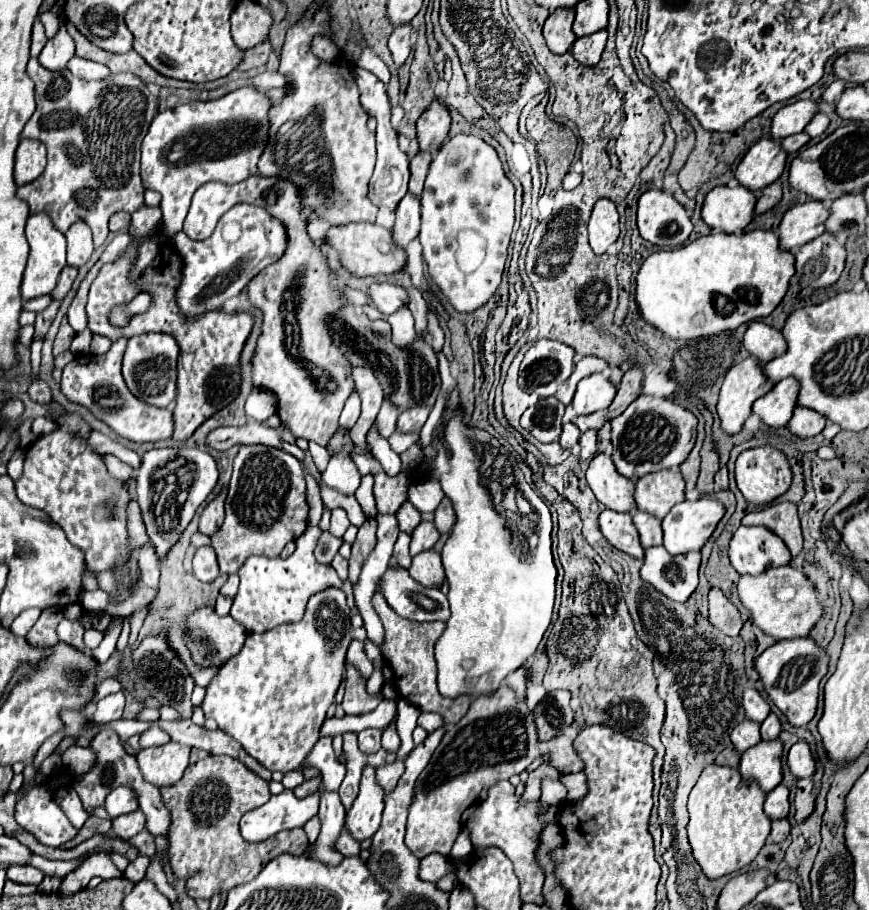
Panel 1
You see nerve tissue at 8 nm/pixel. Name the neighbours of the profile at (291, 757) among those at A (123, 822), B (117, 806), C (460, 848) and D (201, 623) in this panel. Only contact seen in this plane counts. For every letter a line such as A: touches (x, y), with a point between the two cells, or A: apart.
A: apart
B: apart
C: apart
D: touches (237, 652)

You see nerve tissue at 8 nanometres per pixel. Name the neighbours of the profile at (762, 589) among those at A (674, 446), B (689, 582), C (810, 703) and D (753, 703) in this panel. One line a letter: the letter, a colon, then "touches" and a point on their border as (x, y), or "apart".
A: apart
B: apart
C: touches (792, 637)
D: apart

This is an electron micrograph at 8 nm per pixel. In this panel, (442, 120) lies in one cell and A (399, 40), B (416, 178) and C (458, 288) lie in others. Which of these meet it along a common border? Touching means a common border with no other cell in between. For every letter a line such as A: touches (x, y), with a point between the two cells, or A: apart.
A: apart
B: touches (426, 151)
C: touches (441, 146)

